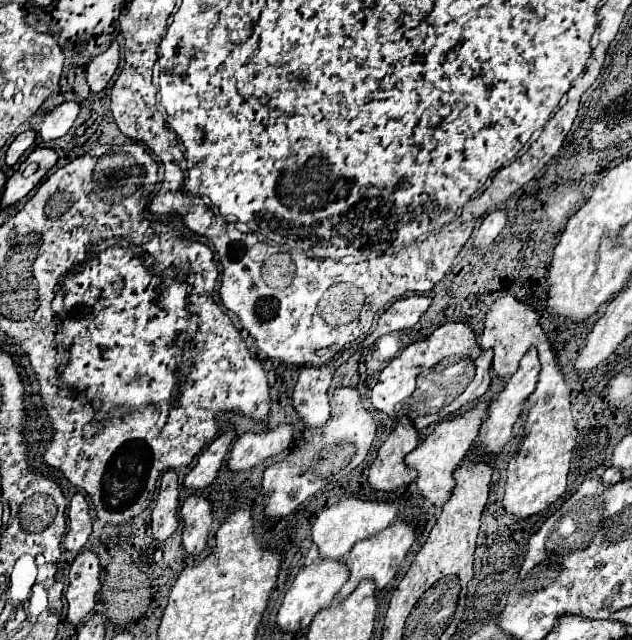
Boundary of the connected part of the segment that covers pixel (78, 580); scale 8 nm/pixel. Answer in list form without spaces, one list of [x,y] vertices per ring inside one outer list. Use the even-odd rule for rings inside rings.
[[[81,552],[69,568],[67,588],[67,622],[79,624],[95,606],[95,594],[99,592],[99,558],[93,552]]]

